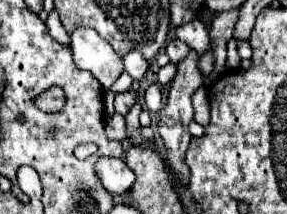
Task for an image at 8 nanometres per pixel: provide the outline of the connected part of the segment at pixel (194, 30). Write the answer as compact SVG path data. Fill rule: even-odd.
M193 19L193 21L177 27L177 37L199 53L205 53L209 49L209 33L199 19Z

